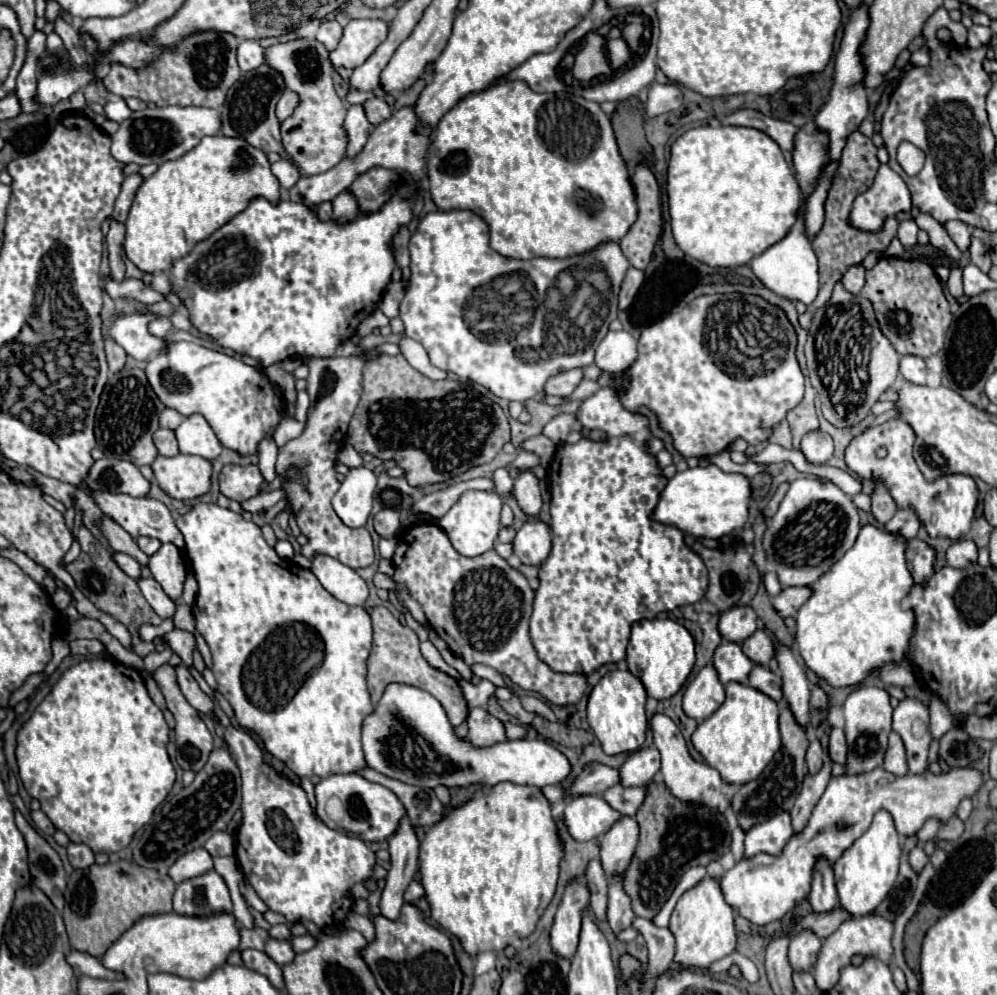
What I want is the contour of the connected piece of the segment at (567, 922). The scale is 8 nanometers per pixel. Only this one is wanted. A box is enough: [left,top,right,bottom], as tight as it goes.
[551,882,589,958]

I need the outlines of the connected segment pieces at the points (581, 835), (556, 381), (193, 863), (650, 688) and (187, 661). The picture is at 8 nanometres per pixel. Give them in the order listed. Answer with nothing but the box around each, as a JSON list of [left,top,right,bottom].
[[563,796,621,842],[543,370,583,396],[169,848,213,884],[627,620,695,700],[163,630,195,666]]

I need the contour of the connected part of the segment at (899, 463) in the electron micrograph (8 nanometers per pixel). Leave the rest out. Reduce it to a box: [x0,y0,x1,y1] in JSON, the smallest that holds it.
[845,420,977,542]

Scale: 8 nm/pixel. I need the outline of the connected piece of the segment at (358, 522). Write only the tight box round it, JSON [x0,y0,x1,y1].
[333,468,377,528]

